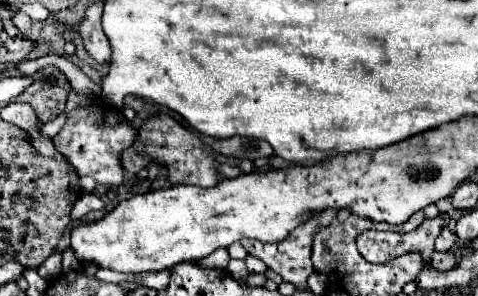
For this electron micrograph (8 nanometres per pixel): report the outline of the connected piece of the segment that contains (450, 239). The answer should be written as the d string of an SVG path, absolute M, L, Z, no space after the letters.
M448 227L442 229L442 233L440 233L438 239L436 239L436 251L450 251L450 249L456 247L456 245L458 245L458 237L456 237L456 233L450 231Z

